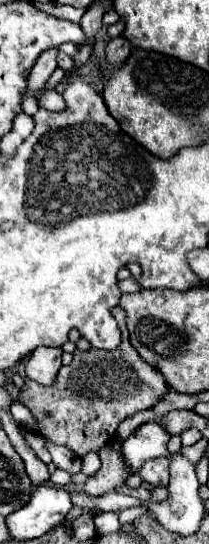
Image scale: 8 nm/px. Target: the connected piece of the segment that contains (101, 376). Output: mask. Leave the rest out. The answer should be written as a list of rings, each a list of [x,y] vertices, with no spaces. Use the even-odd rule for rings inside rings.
[[[114,307],[112,313],[122,331],[122,343],[118,349],[76,349],[72,363],[62,365],[54,385],[38,385],[36,381],[26,379],[20,391],[20,399],[36,419],[38,431],[48,441],[66,445],[80,457],[86,453],[98,453],[126,417],[150,409],[168,393],[166,379],[152,365],[148,365],[128,341],[124,311]]]

